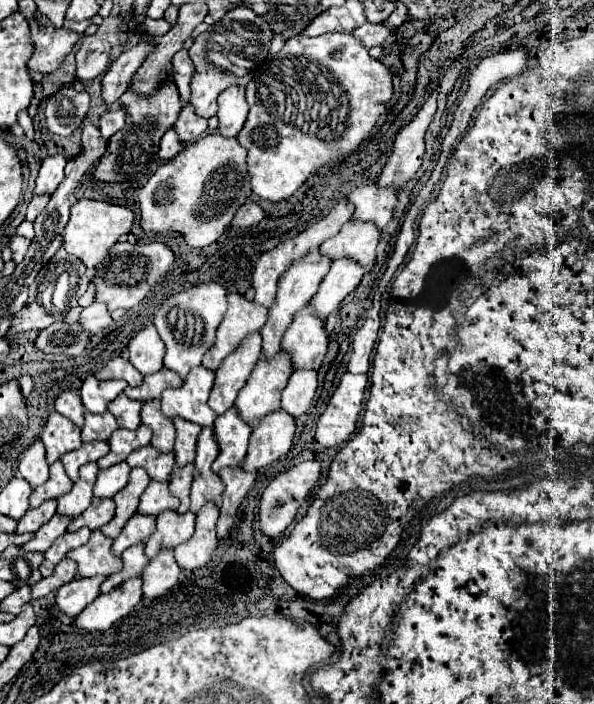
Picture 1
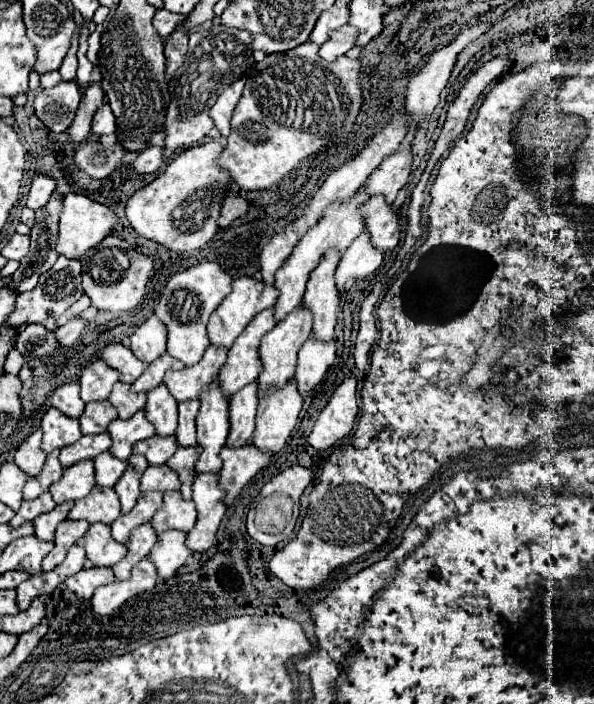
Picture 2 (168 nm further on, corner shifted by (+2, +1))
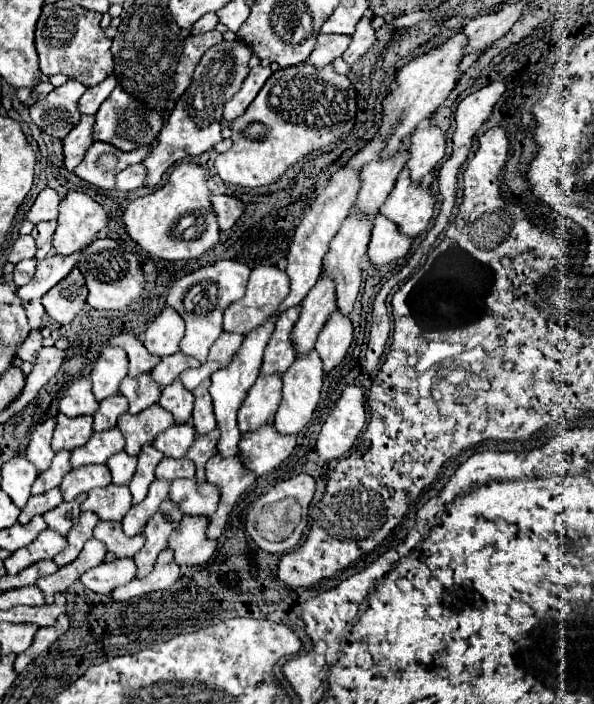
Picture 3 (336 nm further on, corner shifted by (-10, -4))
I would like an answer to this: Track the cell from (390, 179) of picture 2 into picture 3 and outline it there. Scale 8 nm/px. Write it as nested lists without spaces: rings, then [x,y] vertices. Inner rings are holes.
[[[436,126],[414,130],[408,150],[410,160],[406,162],[406,168],[410,168],[410,176],[414,182],[422,182],[422,178],[444,158],[446,132]]]

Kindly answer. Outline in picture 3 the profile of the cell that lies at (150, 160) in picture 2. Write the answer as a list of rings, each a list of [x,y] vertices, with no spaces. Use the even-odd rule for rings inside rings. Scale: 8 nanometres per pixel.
[[[132,164],[128,168],[124,168],[122,172],[118,172],[116,176],[116,190],[120,192],[128,192],[128,190],[136,190],[140,186],[144,186],[146,182],[146,170],[142,164]]]

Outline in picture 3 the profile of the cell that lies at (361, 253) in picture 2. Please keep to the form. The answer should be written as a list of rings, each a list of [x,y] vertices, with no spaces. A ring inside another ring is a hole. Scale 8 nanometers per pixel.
[[[378,214],[368,244],[368,256],[372,264],[384,266],[396,262],[398,258],[404,258],[412,242],[414,238],[408,238],[408,234],[400,234],[400,230],[396,230],[396,224],[390,218]]]

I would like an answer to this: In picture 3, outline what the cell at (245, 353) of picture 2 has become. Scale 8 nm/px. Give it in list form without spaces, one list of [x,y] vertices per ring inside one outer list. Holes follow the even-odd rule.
[[[300,306],[290,308],[288,312],[280,314],[276,322],[276,330],[266,346],[260,374],[284,374],[290,368],[290,364],[296,360],[296,350],[292,346],[290,332],[298,316],[300,316]]]

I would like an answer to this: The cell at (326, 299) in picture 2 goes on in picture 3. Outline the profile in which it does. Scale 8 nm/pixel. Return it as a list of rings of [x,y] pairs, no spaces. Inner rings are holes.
[[[348,214],[336,232],[336,236],[330,242],[330,250],[324,258],[324,272],[330,274],[336,280],[336,296],[338,296],[338,310],[342,314],[350,314],[352,304],[360,292],[360,280],[362,280],[362,270],[360,270],[360,260],[366,252],[366,246],[370,242],[370,232],[374,226],[374,218],[364,218],[364,214]]]

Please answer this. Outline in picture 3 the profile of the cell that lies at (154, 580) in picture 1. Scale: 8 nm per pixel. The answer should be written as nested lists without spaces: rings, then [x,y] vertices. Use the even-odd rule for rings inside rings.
[[[182,518],[178,528],[172,532],[168,546],[174,550],[174,558],[178,564],[204,564],[216,550],[216,542],[206,536],[208,520],[206,518]]]

